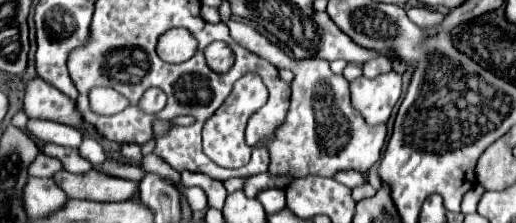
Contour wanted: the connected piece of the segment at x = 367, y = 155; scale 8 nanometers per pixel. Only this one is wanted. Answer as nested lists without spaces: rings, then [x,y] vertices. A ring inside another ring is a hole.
[[[229,21],[231,37],[251,53],[269,59],[275,67],[291,69],[295,79],[291,83],[291,107],[285,123],[277,129],[277,133],[263,141],[269,149],[271,165],[269,171],[277,173],[291,173],[293,177],[307,177],[307,175],[323,175],[333,177],[333,173],[341,169],[361,169],[365,173],[371,165],[381,159],[381,147],[385,145],[387,127],[385,125],[365,125],[361,115],[349,105],[349,83],[343,75],[335,75],[329,69],[327,61],[321,59],[305,59],[297,61],[287,57],[287,53],[271,43],[267,37],[257,33],[253,27],[241,21]]]

